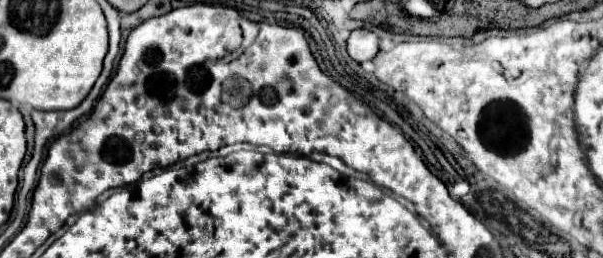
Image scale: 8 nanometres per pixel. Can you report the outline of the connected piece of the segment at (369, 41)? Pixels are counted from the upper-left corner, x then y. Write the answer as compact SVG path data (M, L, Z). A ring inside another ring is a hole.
M365 28L353 30L347 40L347 52L355 62L373 60L375 54L379 52L379 38Z

